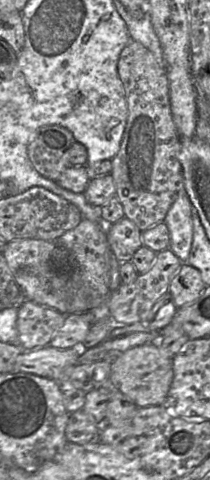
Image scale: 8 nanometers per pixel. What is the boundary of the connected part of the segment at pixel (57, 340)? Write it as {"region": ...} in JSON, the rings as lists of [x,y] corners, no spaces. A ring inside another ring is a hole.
{"region":[[[93,313],[66,315],[63,325],[51,340],[50,345],[58,349],[80,347],[93,323]]]}

